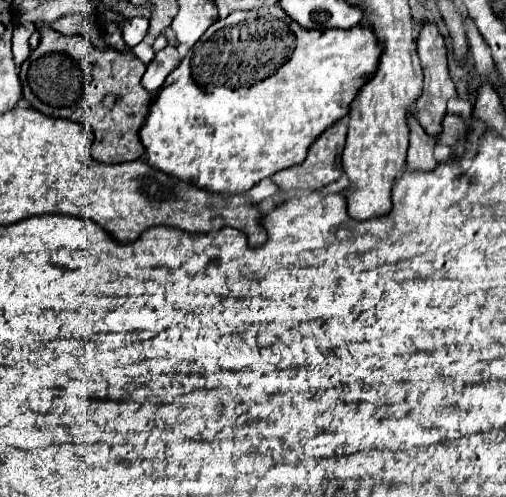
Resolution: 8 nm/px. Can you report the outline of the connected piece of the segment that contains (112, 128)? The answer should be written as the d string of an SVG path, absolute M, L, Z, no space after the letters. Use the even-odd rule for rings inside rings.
M36 27L40 33L40 45L36 47L36 51L30 55L30 61L36 61L44 55L66 55L72 61L90 61L92 63L92 81L88 81L88 87L84 89L84 95L80 97L76 104L73 104L74 118L73 121L90 127L94 133L94 142L91 147L91 154L95 161L100 163L126 163L126 161L136 161L144 155L144 145L140 145L140 125L144 125L144 117L148 115L148 101L152 101L152 95L140 87L140 79L144 75L144 71L140 71L140 67L144 67L144 63L130 51L130 53L120 53L116 49L104 49L98 51L94 49L84 37L66 37L60 33L54 33L48 27ZM114 93L116 97L116 107L114 109L106 109L102 105L102 99Z

